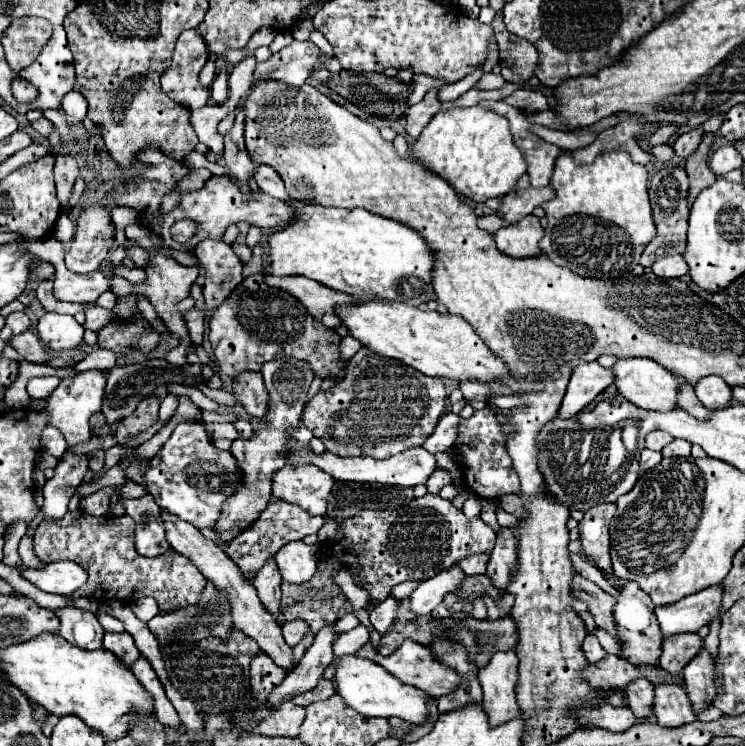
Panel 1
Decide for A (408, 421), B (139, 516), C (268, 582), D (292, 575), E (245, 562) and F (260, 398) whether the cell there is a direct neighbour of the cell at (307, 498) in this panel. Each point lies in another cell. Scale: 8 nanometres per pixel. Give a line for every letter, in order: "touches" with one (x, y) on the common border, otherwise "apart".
A: apart
B: apart
C: apart
D: apart
E: touches (300, 506)
F: apart

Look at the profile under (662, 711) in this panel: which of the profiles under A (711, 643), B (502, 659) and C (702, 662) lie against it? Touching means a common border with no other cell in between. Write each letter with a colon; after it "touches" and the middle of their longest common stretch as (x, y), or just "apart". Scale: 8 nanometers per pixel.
A: apart
B: apart
C: touches (689, 701)

